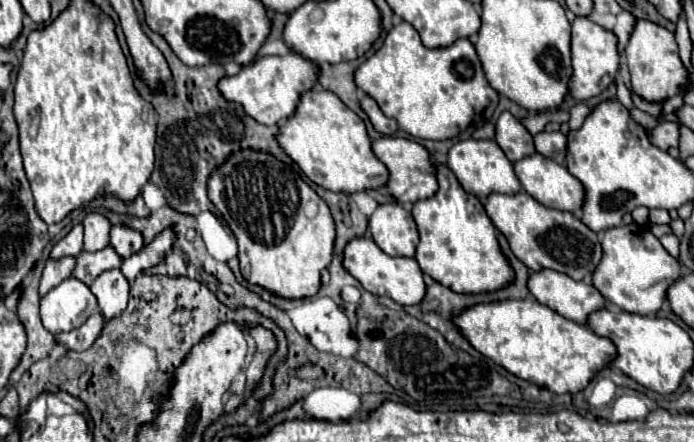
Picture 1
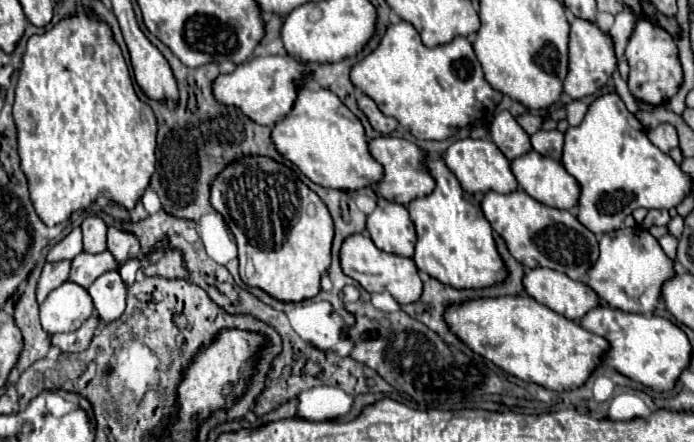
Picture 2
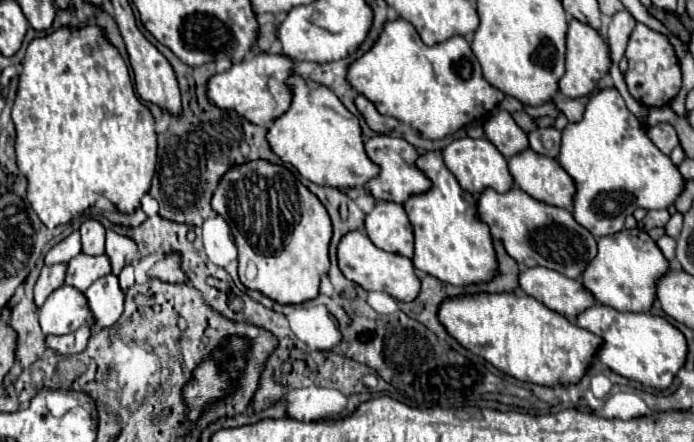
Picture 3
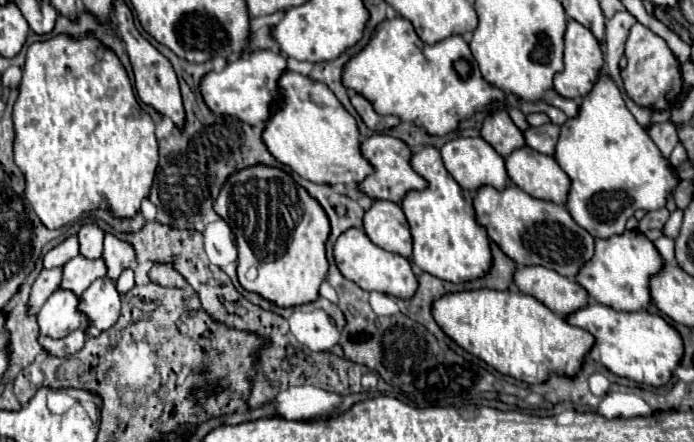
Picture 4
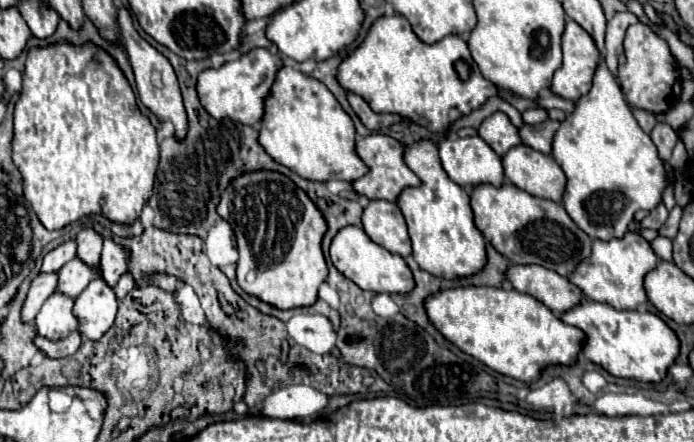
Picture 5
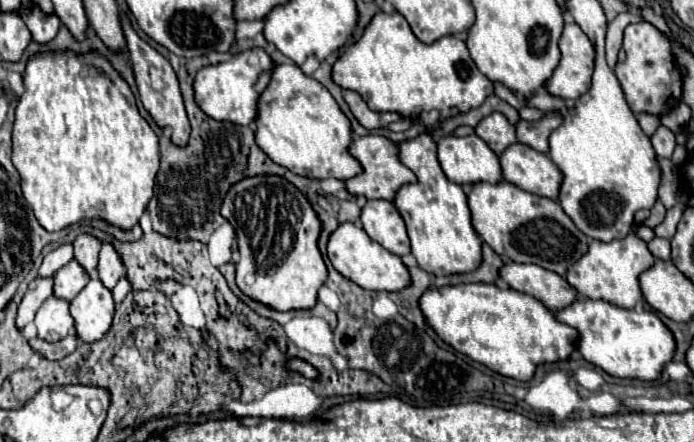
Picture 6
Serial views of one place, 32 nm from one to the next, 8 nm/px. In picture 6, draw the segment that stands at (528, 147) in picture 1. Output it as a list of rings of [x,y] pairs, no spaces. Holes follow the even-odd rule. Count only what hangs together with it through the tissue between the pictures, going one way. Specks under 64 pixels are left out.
[[[500,112],[484,116],[474,130],[498,154],[502,154],[510,144],[516,142],[516,128]]]

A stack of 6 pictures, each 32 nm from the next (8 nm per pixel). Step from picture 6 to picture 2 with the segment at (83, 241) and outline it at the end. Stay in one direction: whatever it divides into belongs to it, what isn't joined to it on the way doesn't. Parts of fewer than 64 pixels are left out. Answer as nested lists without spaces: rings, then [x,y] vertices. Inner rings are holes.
[[[88,216],[82,222],[82,236],[84,236],[84,252],[90,254],[98,254],[106,250],[106,230],[108,226],[96,218],[96,216]]]

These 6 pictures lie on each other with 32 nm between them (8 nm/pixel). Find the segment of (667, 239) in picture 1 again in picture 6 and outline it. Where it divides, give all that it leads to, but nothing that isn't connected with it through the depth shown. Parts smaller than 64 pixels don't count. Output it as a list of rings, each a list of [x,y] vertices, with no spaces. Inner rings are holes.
[[[652,238],[648,242],[648,248],[654,258],[662,258],[662,260],[670,258],[670,242],[666,238]]]

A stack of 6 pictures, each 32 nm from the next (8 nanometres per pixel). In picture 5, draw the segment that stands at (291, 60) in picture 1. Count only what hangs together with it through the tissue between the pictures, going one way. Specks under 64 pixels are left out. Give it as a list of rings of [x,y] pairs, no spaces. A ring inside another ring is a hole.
[[[258,48],[242,54],[238,60],[224,62],[220,68],[206,68],[198,74],[198,100],[202,108],[216,120],[230,118],[240,124],[256,126],[264,114],[264,96],[268,96],[268,88],[272,86],[276,68],[280,68],[280,64],[282,62],[278,56],[272,56],[266,48]]]

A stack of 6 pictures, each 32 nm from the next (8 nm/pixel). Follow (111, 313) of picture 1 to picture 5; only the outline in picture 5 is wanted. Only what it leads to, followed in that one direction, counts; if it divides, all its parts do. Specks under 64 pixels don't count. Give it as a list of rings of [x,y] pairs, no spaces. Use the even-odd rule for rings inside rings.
[[[94,278],[82,294],[74,300],[74,316],[78,320],[78,332],[88,340],[100,340],[102,334],[114,324],[118,300],[112,288],[104,280]]]

